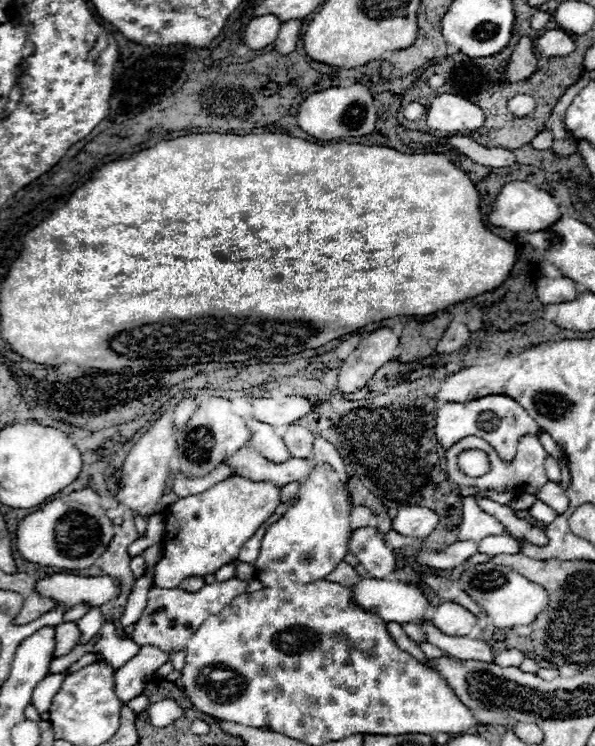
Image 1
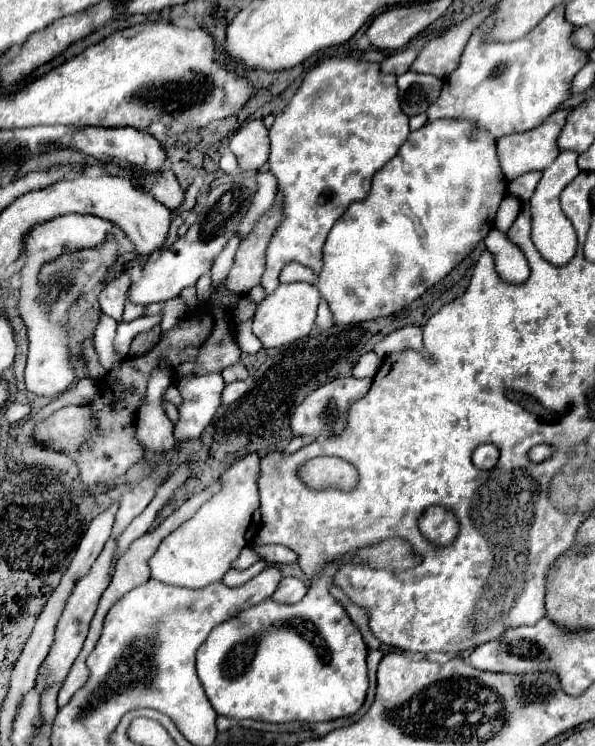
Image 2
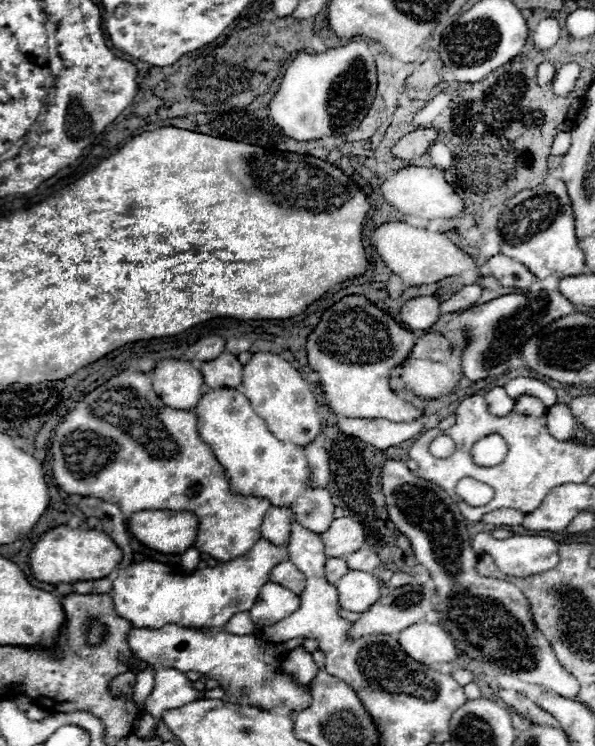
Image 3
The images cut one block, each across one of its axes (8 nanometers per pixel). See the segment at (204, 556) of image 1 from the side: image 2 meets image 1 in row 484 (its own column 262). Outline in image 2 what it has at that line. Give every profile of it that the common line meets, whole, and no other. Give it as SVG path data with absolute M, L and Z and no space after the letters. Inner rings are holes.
M278 192L272 208L264 216L260 216L252 232L246 238L242 238L234 256L234 264L222 284L228 292L244 296L248 294L248 290L260 284L260 278L266 268L264 256L266 256L268 242L274 236L276 228L282 224L282 220L284 220L282 196Z

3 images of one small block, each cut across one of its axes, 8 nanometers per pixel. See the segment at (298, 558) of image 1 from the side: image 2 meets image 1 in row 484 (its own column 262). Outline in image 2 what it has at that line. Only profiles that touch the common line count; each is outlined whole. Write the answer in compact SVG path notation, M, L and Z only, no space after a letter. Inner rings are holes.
M308 282L280 284L272 294L268 294L258 304L258 310L252 318L252 332L260 338L264 348L278 348L298 338L304 338L314 326L318 302L320 302L320 292L314 284L308 284Z

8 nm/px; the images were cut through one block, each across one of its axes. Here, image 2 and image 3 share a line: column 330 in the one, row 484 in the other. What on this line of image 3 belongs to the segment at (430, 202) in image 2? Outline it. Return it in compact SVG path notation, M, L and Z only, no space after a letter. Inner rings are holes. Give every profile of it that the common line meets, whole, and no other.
M216 388L204 392L200 404L196 404L192 412L196 412L200 438L212 448L214 456L224 466L234 494L262 496L268 498L272 506L288 506L292 520L316 534L330 526L334 520L334 504L328 490L312 488L304 450L292 442L282 442L272 436L266 422L252 410L250 400L240 390Z

